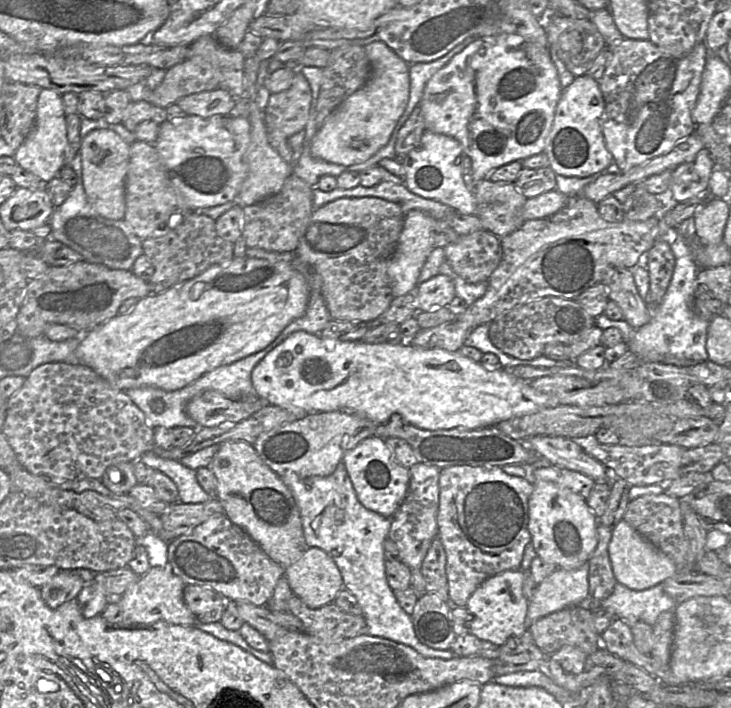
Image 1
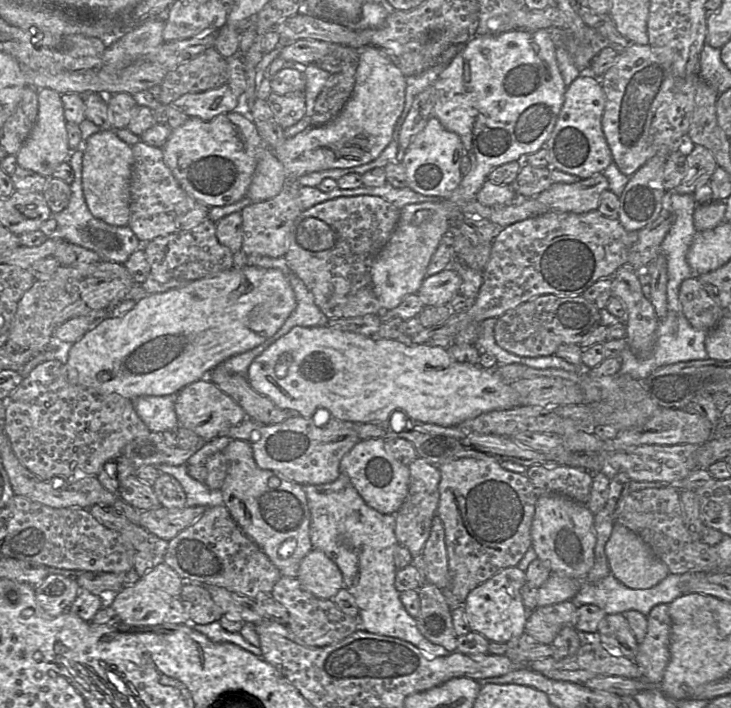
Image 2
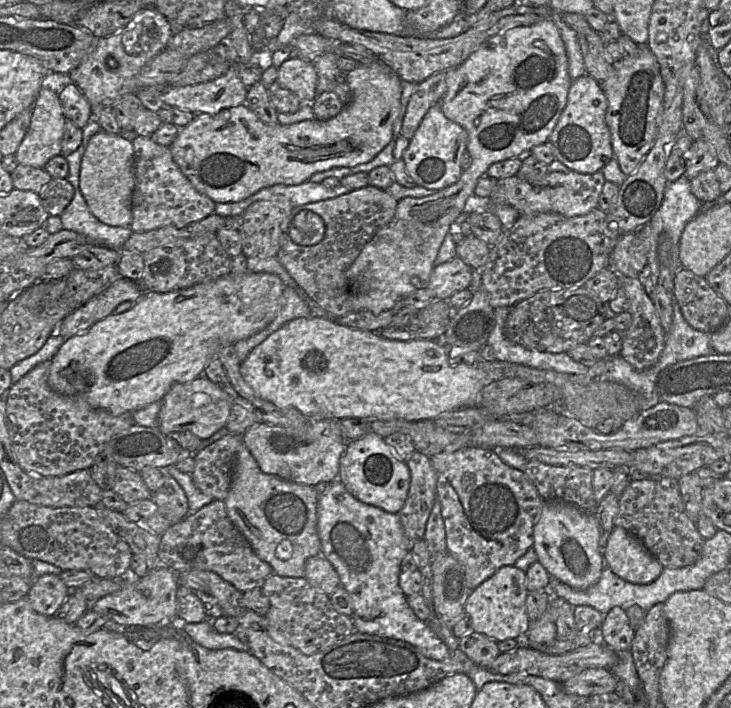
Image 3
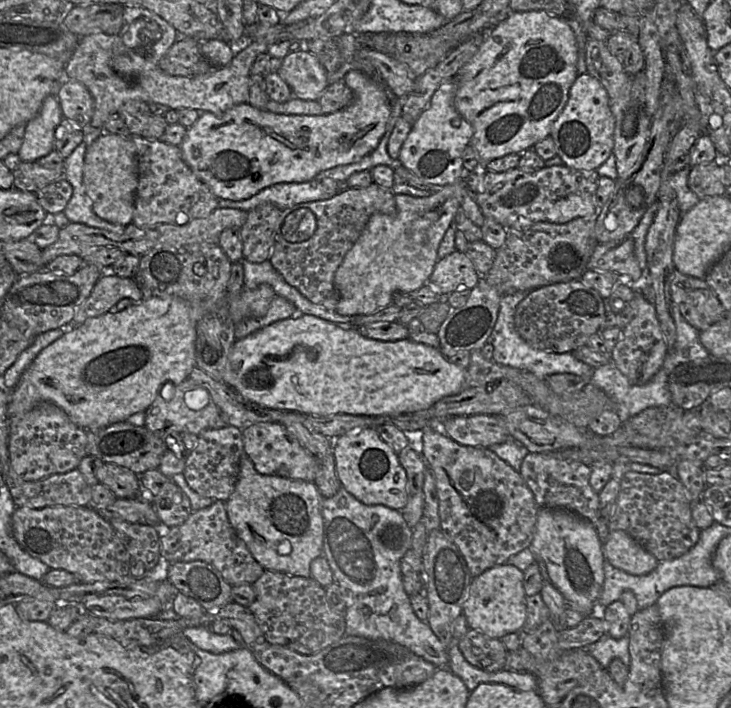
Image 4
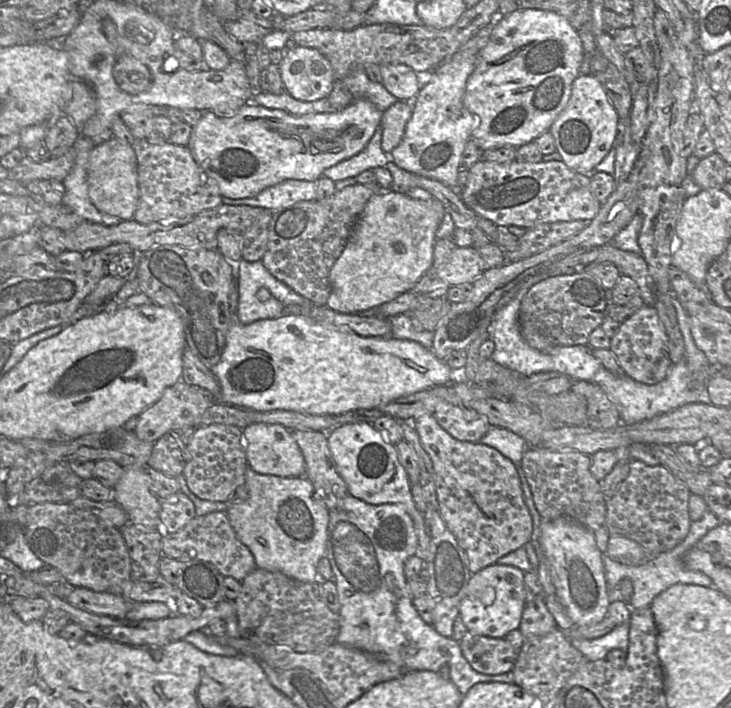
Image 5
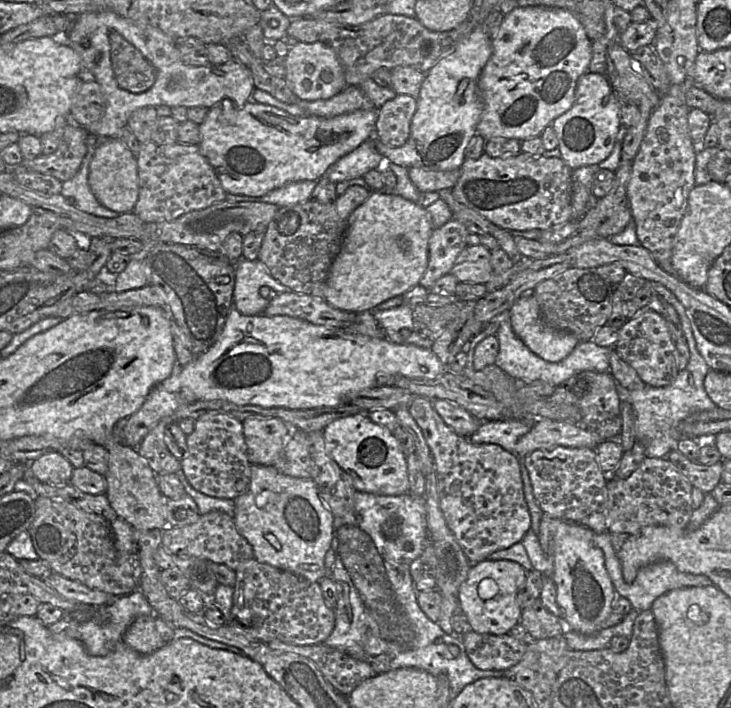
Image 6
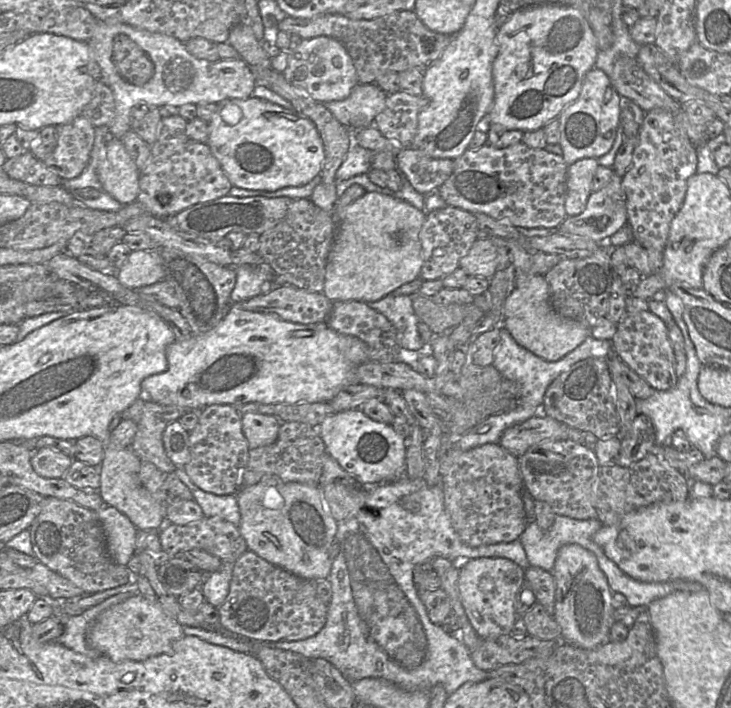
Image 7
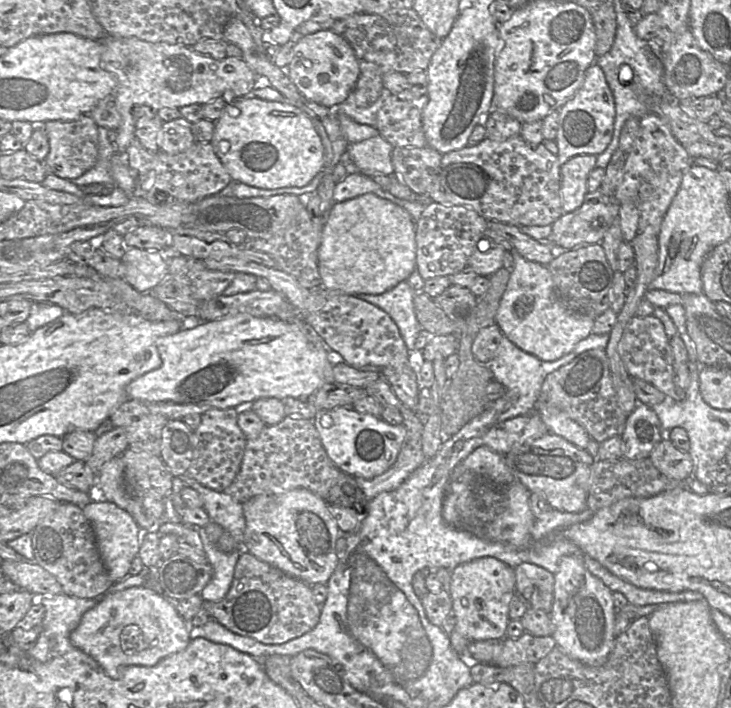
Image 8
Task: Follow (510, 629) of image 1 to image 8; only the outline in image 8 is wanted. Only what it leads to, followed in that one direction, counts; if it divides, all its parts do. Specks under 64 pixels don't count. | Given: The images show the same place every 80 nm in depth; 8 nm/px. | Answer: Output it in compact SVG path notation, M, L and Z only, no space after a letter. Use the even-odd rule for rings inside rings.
M493 557L460 564L451 570L449 593L452 599L452 614L456 619L449 639L457 654L466 658L467 647L472 641L503 640L507 637L510 603L516 595L513 568Z

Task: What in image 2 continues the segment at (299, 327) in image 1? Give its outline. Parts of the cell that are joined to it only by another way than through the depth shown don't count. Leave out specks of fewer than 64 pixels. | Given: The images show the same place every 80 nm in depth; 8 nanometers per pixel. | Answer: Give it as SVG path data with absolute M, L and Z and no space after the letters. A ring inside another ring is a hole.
M290 268L289 273L292 279L290 285L295 294L296 307L291 316L287 318L281 328L271 337L272 343L288 333L295 326L323 326L329 320L315 304L313 294Z

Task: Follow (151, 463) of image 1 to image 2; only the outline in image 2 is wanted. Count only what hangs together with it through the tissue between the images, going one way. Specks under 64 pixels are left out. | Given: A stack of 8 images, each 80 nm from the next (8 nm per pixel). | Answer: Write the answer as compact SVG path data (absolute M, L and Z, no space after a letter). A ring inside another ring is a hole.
M167 464L153 465L161 473L166 473L181 484L186 494L188 507L211 507L220 504L219 492L210 490L204 483L199 482L188 474L186 465L171 466Z

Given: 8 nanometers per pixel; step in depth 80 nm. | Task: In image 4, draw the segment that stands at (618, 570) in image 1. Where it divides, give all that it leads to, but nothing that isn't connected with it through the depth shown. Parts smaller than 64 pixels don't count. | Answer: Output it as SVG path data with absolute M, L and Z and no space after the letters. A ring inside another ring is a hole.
M622 530L610 531L604 546L604 559L626 573L641 576L650 573L658 560Z

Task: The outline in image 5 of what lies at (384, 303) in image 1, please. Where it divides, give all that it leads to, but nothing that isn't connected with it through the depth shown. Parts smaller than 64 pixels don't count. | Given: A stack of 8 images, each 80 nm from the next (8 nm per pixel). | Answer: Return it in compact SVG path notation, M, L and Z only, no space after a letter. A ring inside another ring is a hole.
M356 183L336 191L326 200L305 200L283 209L271 210L272 218L269 226L268 244L261 262L276 279L299 295L316 305L326 305L331 292L329 273L333 264L343 252L354 225L370 197L384 190L389 189Z

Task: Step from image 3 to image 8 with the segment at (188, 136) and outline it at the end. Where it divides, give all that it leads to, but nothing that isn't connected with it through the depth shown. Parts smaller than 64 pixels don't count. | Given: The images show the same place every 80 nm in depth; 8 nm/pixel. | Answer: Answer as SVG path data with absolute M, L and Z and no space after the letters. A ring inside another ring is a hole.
M259 98L235 99L228 104L238 108L240 114L231 117L224 110L214 122L215 128L210 143L234 182L265 190L301 188L307 186L323 170L325 149L322 140L312 120L301 109L288 102Z

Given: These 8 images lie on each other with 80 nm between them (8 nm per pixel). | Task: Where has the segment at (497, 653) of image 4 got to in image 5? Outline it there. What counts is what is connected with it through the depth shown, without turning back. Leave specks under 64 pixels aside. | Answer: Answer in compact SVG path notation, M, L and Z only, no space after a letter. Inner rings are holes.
M470 631L465 633L459 644L471 667L487 675L512 671L519 652L505 638L492 638Z

